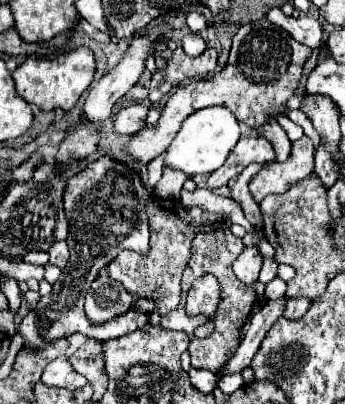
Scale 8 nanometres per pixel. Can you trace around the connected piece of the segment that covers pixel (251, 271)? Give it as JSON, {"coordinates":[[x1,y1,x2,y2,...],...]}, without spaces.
{"coordinates":[[246,247,234,261,234,273,246,285,252,285,254,281,258,281,260,267,262,267,262,255,256,247]]}

